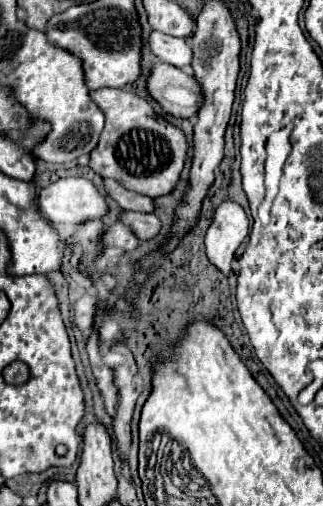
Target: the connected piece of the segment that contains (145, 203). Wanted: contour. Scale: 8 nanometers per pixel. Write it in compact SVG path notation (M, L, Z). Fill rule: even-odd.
M103 179L103 181L105 181L107 195L111 199L115 199L121 205L121 209L139 211L139 213L153 213L153 209L155 209L153 197L147 197L147 195L141 195L135 191L127 191L123 185L119 185L113 179Z

